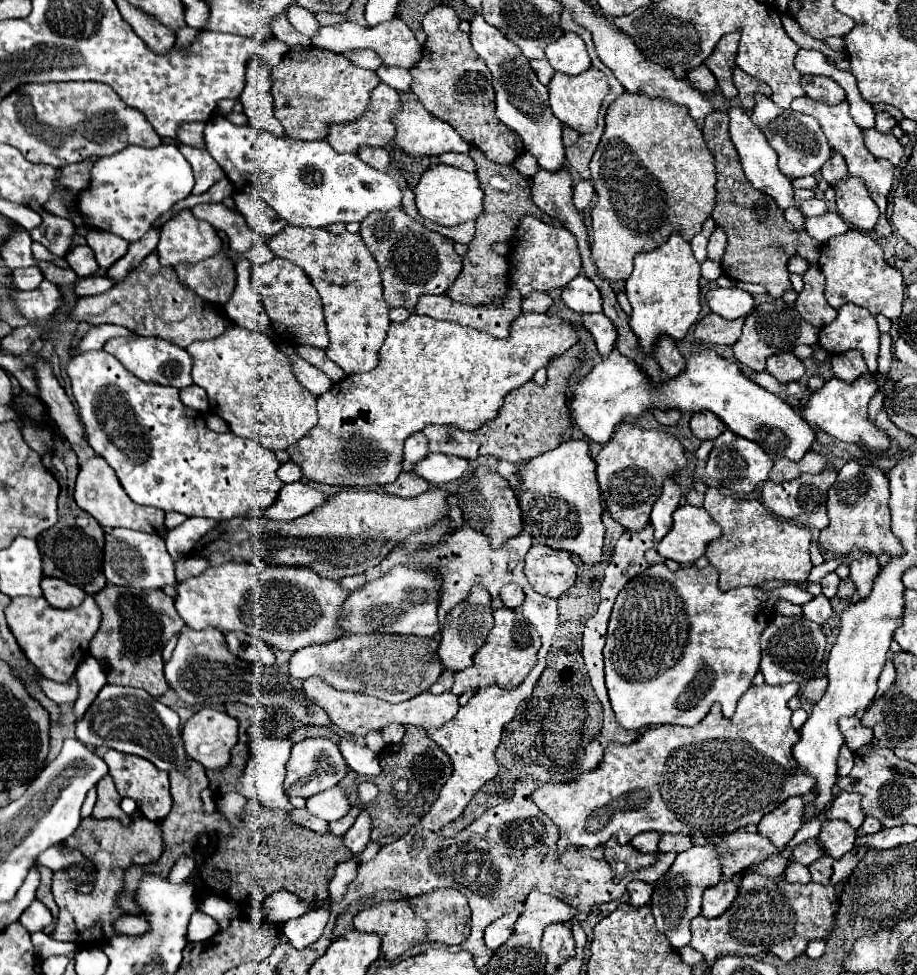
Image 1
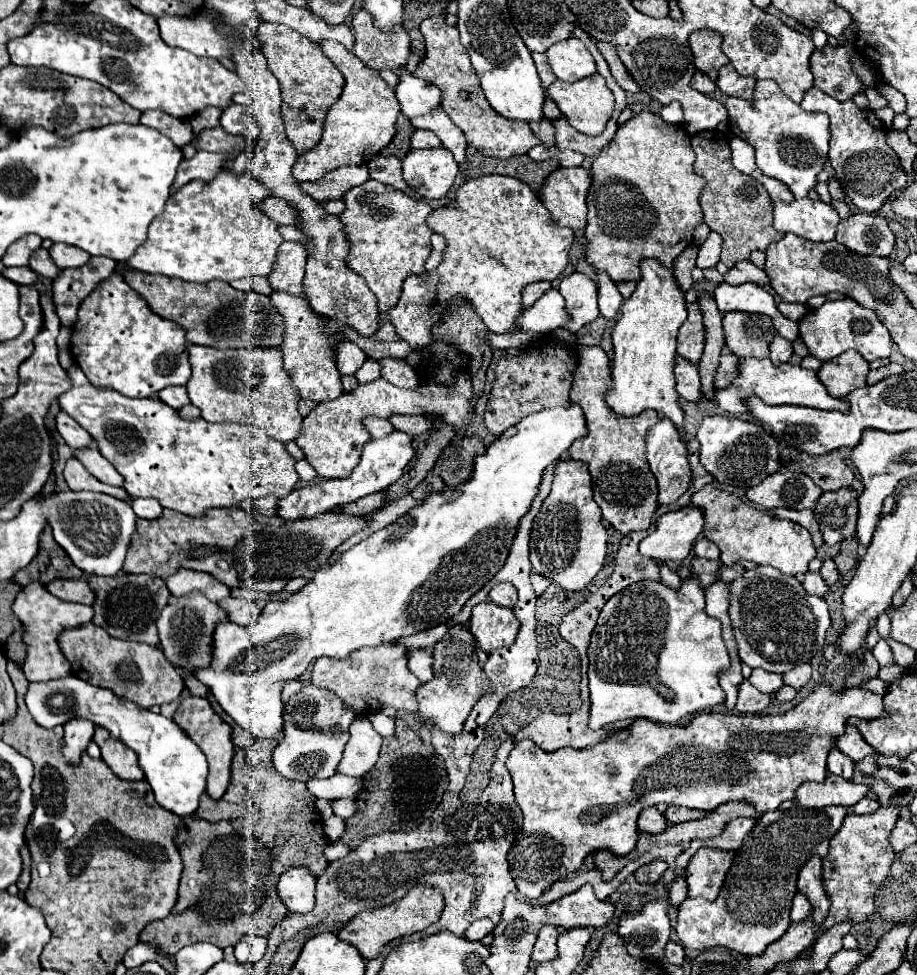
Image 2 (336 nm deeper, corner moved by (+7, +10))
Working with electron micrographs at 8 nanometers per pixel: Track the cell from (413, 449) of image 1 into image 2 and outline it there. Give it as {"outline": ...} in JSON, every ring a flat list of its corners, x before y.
{"outline":[[367,416,367,418,363,420,363,424,365,424,367,432,369,432,373,438,383,438,383,436,391,434,391,430,395,430,395,428,391,428,391,422,389,422,389,420,377,418,377,416]]}

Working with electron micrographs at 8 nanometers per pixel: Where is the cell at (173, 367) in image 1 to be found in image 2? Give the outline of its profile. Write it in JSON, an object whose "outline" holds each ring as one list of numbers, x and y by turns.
{"outline":[[113,272,107,280,99,282,91,296,79,306,79,320,75,322,71,336,71,356,93,386,109,388,129,398,151,398,167,386,185,386,191,376,185,330,175,322,157,316,147,302,127,286,119,272]]}

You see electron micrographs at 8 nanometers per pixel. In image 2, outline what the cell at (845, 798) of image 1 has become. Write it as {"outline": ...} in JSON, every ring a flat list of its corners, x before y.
{"outline":[[843,806,831,808,787,808,761,814,755,828,745,836,743,846,737,850,725,884,715,902,703,898,687,898,679,906,677,934,685,948,707,950,707,948,731,948,743,956,759,956,765,948,779,940,789,928,791,902,797,890,797,874,811,856,823,858,829,852,829,840,841,828,847,810]]}

